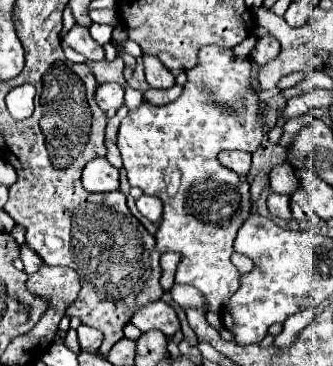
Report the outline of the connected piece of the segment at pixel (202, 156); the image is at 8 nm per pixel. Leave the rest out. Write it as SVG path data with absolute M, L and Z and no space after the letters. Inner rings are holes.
M205 46L199 52L199 66L187 72L187 84L183 86L181 96L167 104L167 106L149 106L147 102L141 104L137 112L129 112L119 126L117 134L117 146L123 158L123 166L127 170L127 178L131 186L139 186L143 194L161 198L165 206L165 216L161 220L161 226L157 228L155 240L159 252L179 252L181 262L177 266L175 282L195 286L203 298L209 304L211 312L219 312L229 296L237 292L241 272L233 266L231 254L233 254L233 240L241 224L251 214L251 194L249 202L247 192L249 184L243 182L235 172L227 170L219 162L219 152L223 150L245 150L255 152L261 146L261 140L265 136L265 114L261 110L261 102L257 92L251 84L251 60L239 58L233 54L233 50L219 48L219 46ZM209 96L215 96L215 100L223 102L239 102L243 108L239 114L223 114L217 106L211 106ZM209 184L225 186L229 190L217 190L217 188L205 188Z

